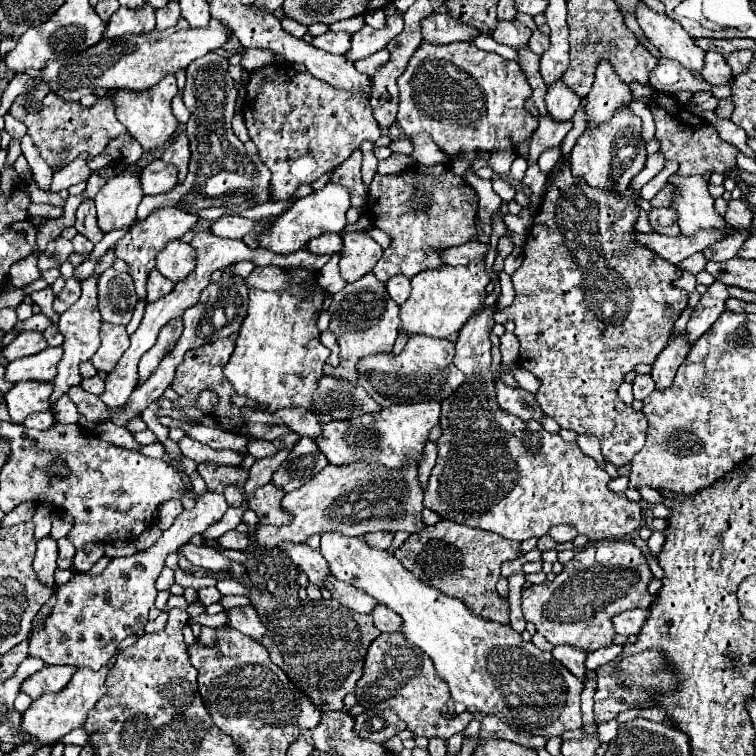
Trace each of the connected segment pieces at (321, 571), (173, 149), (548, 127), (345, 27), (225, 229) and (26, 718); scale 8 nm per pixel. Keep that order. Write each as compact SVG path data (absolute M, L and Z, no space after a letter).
M299 543L299 545L279 545L279 549L283 553L287 553L287 557L301 569L307 573L309 581L315 583L321 593L323 593L323 599L331 599L331 593L323 587L323 581L327 579L329 575L329 565L327 561L323 561L321 553L311 549L307 543Z
M181 131L179 135L175 135L175 137L167 143L167 147L165 147L161 159L167 161L167 163L171 163L171 165L175 165L175 167L179 169L179 181L183 181L185 175L187 175L189 157L191 157L191 151L189 151L187 133Z
M551 115L539 117L539 127L535 129L535 133L531 137L529 161L537 161L545 149L559 145L571 127L573 127L571 121L551 121Z
M351 17L351 19L345 19L345 21L339 21L339 23L329 25L329 31L349 31L349 33L355 33L363 25L365 25L363 17Z
M227 215L217 219L209 229L211 233L215 233L217 237L225 237L225 239L241 239L245 233L249 233L253 229L257 221L251 219L243 219L239 215Z
M107 667L93 671L93 669L77 669L73 679L59 691L59 693L51 693L51 695L43 695L39 699L35 699L29 709L23 713L23 723L21 723L21 731L29 733L33 737L33 743L51 743L51 741L59 741L63 735L67 735L69 731L83 727L87 713L95 707L95 703L103 697L105 693L105 677L107 677Z

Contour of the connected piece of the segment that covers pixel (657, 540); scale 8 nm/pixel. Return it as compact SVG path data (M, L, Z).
M653 531L653 535L647 539L647 547L649 547L649 551L655 553L655 555L661 553L663 543L665 543L665 535L663 535L663 533L657 533L657 531Z

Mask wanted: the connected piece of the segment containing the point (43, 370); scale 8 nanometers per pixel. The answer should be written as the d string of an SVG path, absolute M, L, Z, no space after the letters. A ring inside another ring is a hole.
M47 347L39 355L15 359L7 365L7 381L53 381L59 357L63 357L63 347Z

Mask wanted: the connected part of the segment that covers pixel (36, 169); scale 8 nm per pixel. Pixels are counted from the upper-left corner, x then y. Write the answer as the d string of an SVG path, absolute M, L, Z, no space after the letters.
M29 135L21 137L19 143L21 143L21 151L23 151L23 155L25 155L25 159L27 159L29 167L31 167L31 177L33 177L33 181L35 181L43 191L47 191L49 185L51 185L51 175L53 175L51 167L41 159L41 155L39 155L39 151L35 149L35 145L33 145L33 141L31 141Z

